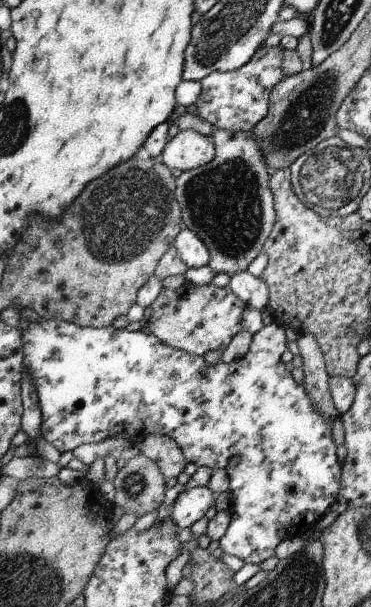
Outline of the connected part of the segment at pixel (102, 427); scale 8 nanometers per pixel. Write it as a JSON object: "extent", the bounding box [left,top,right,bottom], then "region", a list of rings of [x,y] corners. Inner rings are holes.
{"extent":[24,318,343,565],"region":[[[44,318],[43,321],[35,321],[32,322],[25,330],[24,330],[24,349],[26,353],[26,359],[24,360],[25,373],[31,378],[32,383],[34,384],[35,390],[37,391],[38,396],[38,405],[40,406],[40,411],[42,413],[43,423],[41,424],[41,437],[44,438],[50,445],[53,445],[56,450],[60,451],[60,453],[64,452],[72,452],[76,447],[80,447],[80,445],[84,445],[84,443],[98,443],[99,441],[104,441],[104,439],[124,439],[126,444],[135,444],[138,445],[143,441],[143,439],[148,434],[162,434],[165,436],[170,436],[177,444],[178,447],[183,451],[185,460],[187,463],[195,463],[196,466],[208,466],[213,470],[224,470],[228,474],[229,477],[229,491],[232,493],[232,501],[231,506],[228,509],[231,520],[226,530],[226,533],[222,536],[222,539],[219,539],[219,547],[221,547],[226,554],[234,555],[234,557],[239,557],[244,561],[244,563],[256,563],[259,565],[268,557],[272,557],[275,555],[274,550],[276,546],[284,539],[292,539],[292,537],[303,536],[305,533],[310,535],[311,530],[315,523],[321,518],[322,514],[328,507],[330,507],[336,501],[336,493],[338,493],[338,489],[342,487],[341,477],[343,471],[340,471],[340,463],[338,463],[338,455],[336,455],[336,447],[334,447],[334,441],[330,439],[330,429],[326,427],[326,423],[324,423],[324,417],[322,411],[320,411],[319,407],[315,405],[314,402],[311,401],[310,395],[306,393],[306,387],[304,387],[303,383],[298,385],[296,380],[293,379],[293,375],[286,370],[286,366],[282,363],[281,356],[285,350],[287,350],[287,341],[286,341],[286,333],[285,329],[282,326],[279,326],[276,323],[271,323],[269,325],[265,325],[260,331],[253,335],[253,342],[251,344],[250,350],[241,358],[237,360],[232,360],[229,363],[218,362],[216,365],[209,366],[206,365],[203,356],[194,356],[191,353],[182,351],[181,349],[174,349],[172,346],[167,346],[164,342],[161,342],[159,338],[156,337],[153,333],[150,333],[144,329],[137,331],[128,331],[128,330],[115,330],[113,326],[106,326],[103,328],[95,328],[92,326],[84,327],[79,326],[77,323],[69,322],[66,320],[61,320],[58,318]],[[240,455],[240,462],[236,467],[230,467],[230,459],[235,456]]]}

